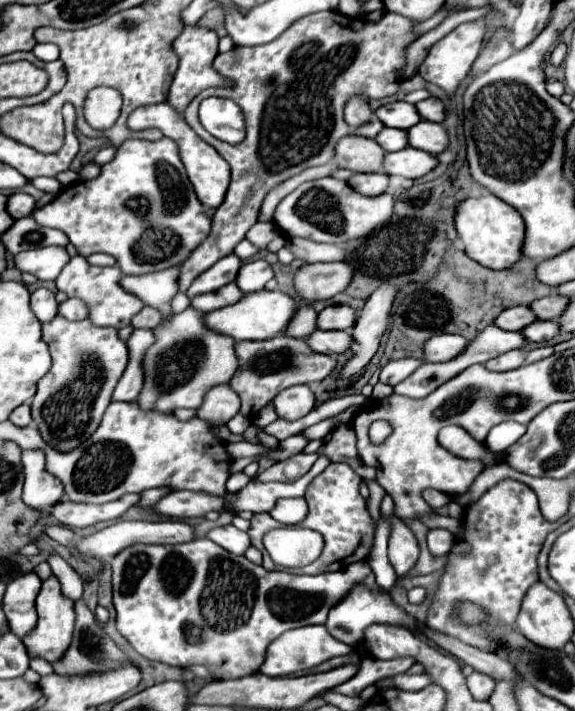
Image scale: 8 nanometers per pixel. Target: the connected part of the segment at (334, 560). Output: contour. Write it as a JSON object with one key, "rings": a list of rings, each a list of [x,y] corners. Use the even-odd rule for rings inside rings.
{"rings":[[[331,463],[319,477],[311,481],[305,493],[305,501],[309,505],[309,515],[303,523],[297,527],[313,529],[319,531],[325,539],[321,555],[305,565],[305,567],[285,567],[289,573],[297,575],[319,575],[331,569],[331,565],[347,565],[355,561],[365,561],[371,547],[373,547],[373,537],[375,537],[375,523],[367,511],[367,503],[359,493],[359,483],[361,477],[347,465],[347,463]]]}

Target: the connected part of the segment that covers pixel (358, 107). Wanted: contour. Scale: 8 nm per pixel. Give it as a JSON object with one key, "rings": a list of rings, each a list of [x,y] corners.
{"rings":[[[353,97],[345,107],[345,121],[351,129],[357,129],[359,125],[365,125],[371,119],[371,109],[367,105],[365,97]]]}

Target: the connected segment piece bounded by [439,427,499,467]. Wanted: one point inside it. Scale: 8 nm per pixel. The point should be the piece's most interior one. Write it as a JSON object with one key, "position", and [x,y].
{"position":[455,439]}

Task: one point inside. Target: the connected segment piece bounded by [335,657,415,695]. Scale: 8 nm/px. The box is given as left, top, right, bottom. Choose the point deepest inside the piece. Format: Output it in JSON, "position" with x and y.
{"position":[372,670]}

